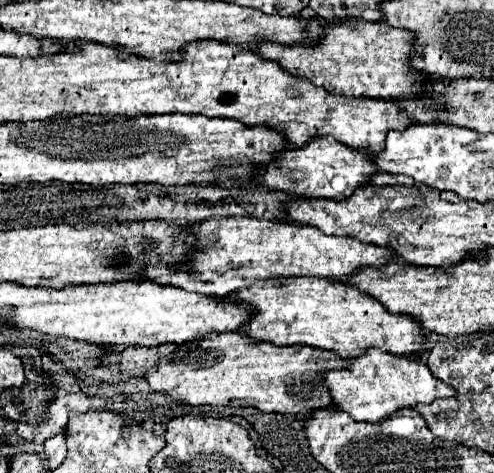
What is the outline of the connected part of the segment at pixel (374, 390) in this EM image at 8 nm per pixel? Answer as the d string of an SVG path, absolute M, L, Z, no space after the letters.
M368 349L366 355L352 359L350 369L324 373L324 381L332 393L336 409L346 411L356 421L366 423L380 423L390 419L398 409L404 407L432 403L434 399L442 397L456 397L456 389L436 379L422 361L384 353L382 349Z

